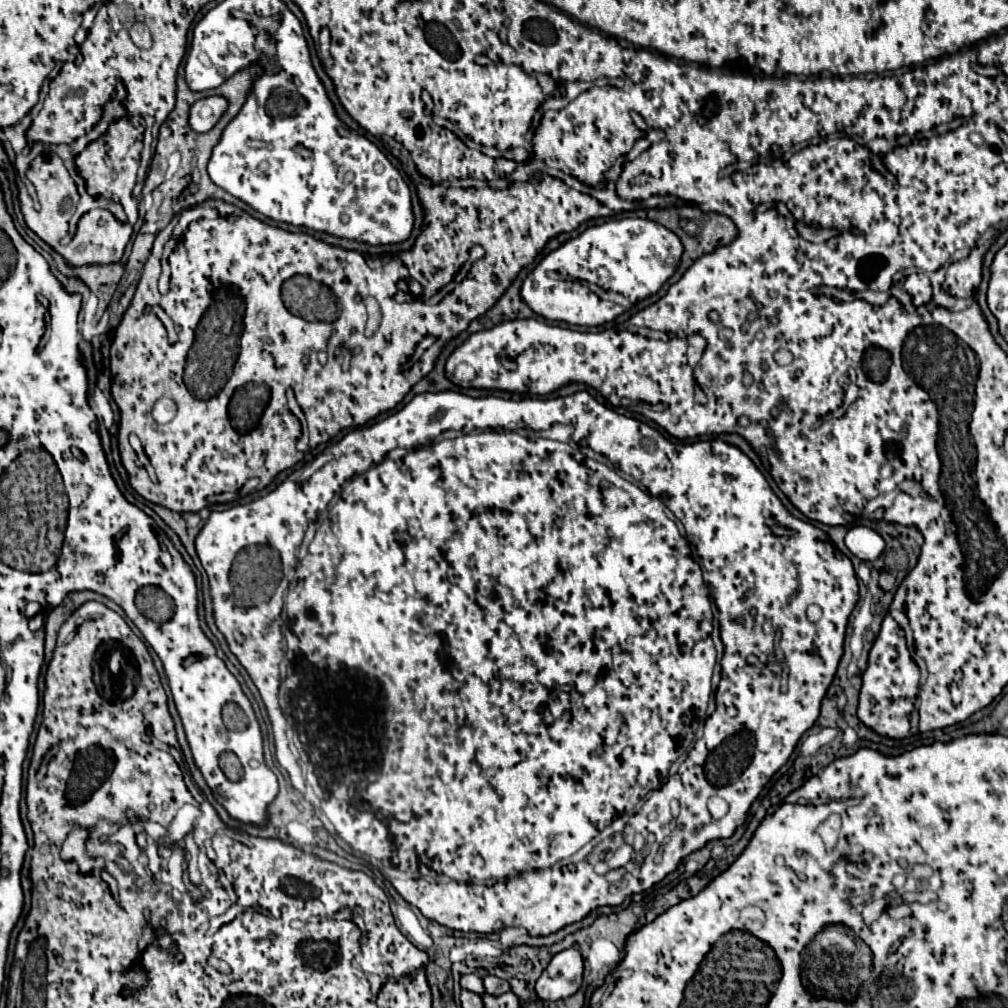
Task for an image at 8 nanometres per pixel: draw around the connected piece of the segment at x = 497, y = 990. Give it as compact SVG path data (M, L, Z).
M486 976L484 978L484 984L486 984L486 990L490 992L490 994L504 994L504 992L510 992L510 984L506 982L506 980L500 980L500 978L496 978L496 976Z

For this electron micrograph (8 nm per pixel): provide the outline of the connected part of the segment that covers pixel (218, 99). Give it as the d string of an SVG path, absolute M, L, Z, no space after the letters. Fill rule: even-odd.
M210 96L198 100L190 108L190 128L196 132L208 132L220 120L220 116L228 110L228 100L224 96Z

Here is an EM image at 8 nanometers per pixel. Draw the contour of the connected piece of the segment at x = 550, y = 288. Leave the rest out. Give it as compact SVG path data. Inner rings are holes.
M610 220L600 226L588 228L578 238L572 238L570 242L560 246L556 252L550 252L524 280L522 298L536 314L544 316L546 320L558 320L578 326L600 326L624 314L626 308L616 302L602 300L594 292L594 288L604 292L622 292L634 304L646 298L648 284L656 282L664 286L668 282L668 278L676 272L682 254L682 240L672 230L654 220ZM668 258L672 258L672 264L668 264Z

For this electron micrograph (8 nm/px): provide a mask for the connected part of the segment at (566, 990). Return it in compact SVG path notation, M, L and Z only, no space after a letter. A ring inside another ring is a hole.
M576 948L562 950L552 956L548 968L536 982L538 1000L564 1000L576 994L582 986L584 960Z

